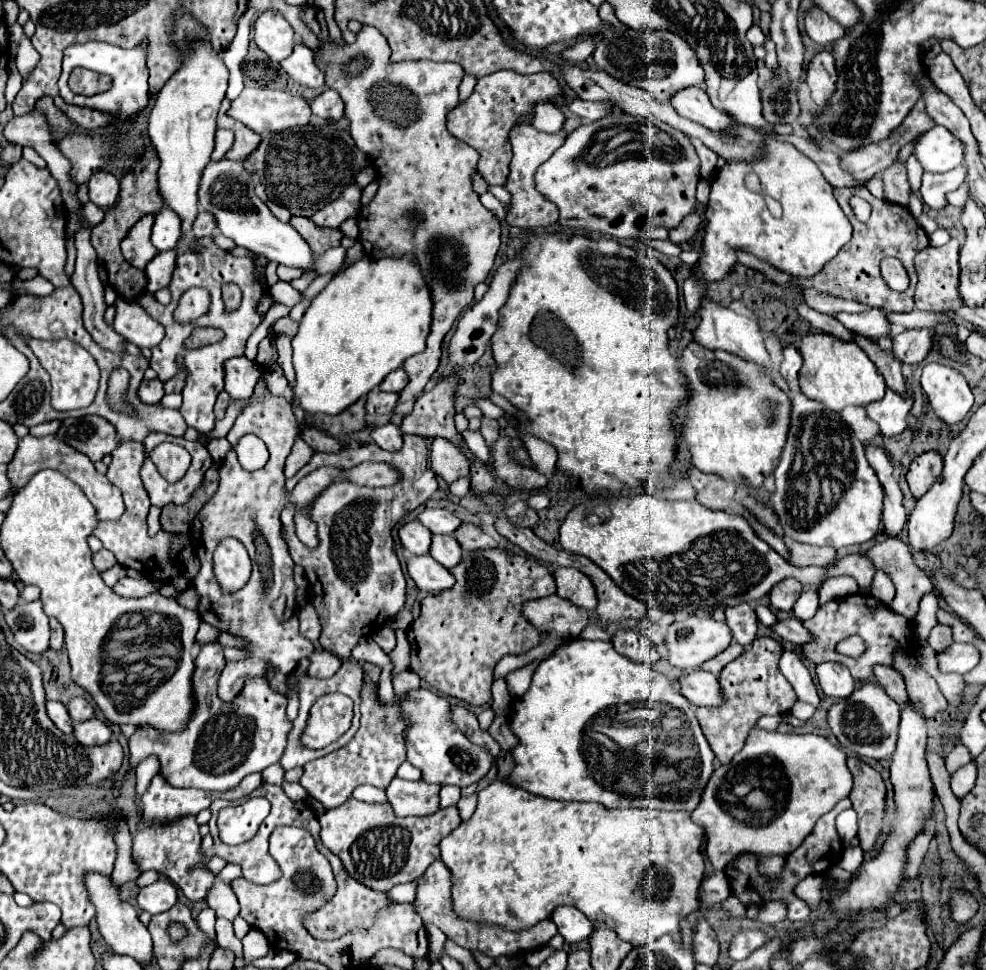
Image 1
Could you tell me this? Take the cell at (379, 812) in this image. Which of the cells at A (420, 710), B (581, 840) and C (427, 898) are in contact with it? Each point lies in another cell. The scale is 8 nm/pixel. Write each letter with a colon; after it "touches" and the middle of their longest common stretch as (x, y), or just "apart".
A: apart
B: touches (446, 836)
C: touches (427, 867)

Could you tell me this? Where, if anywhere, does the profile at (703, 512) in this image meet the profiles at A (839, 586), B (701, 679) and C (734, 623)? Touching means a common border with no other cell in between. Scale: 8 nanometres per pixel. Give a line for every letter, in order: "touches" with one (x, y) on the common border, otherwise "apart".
A: touches (847, 575)
B: apart
C: touches (739, 604)

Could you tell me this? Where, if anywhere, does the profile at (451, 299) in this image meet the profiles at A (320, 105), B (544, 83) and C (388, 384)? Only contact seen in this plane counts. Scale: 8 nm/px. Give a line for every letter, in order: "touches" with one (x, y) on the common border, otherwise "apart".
A: touches (340, 97)
B: touches (459, 138)
C: touches (407, 381)

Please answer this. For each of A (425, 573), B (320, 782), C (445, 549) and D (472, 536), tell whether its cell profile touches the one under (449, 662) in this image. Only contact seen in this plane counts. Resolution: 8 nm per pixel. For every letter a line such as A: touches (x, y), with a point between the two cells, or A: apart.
A: touches (450, 586)
B: touches (415, 673)
C: touches (458, 562)
D: touches (480, 548)

